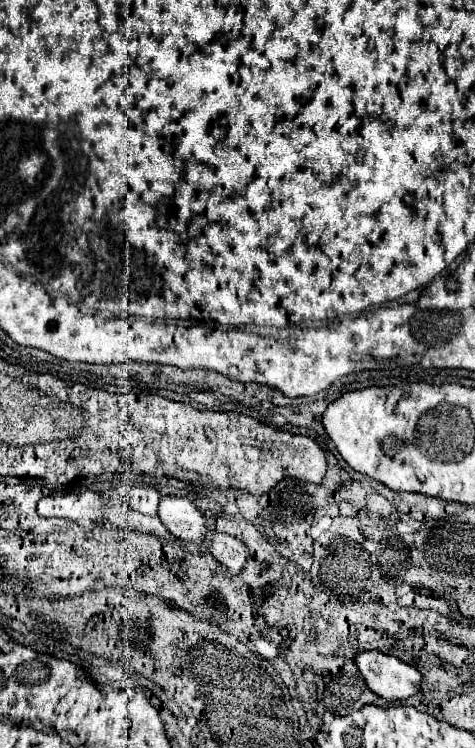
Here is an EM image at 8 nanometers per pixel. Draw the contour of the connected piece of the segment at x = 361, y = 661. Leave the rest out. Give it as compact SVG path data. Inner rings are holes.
M363 651L353 659L369 689L385 701L401 701L419 691L421 675L415 667L381 651Z

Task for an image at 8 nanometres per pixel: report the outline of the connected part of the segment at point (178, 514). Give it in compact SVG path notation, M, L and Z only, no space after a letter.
M163 497L159 503L159 519L177 539L201 541L209 537L201 511L185 497Z

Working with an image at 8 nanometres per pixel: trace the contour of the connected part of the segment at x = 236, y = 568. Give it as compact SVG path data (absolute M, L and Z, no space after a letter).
M211 533L211 539L213 539L213 545L211 545L211 553L213 557L227 565L227 569L231 573L239 573L241 567L245 565L245 559L247 559L247 553L245 553L245 545L241 541L237 541L235 537L231 535L223 535L223 533Z

